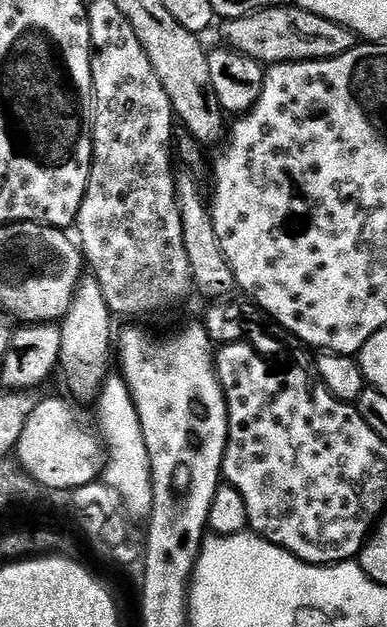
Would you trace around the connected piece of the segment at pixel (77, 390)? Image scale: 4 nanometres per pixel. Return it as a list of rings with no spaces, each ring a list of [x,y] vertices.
[[[84,275],[73,295],[70,311],[61,322],[61,351],[59,365],[67,368],[67,385],[71,388],[70,396],[94,398],[103,388],[108,376],[107,360],[113,357],[113,333],[111,337],[113,314],[101,295],[101,283],[93,275]]]

